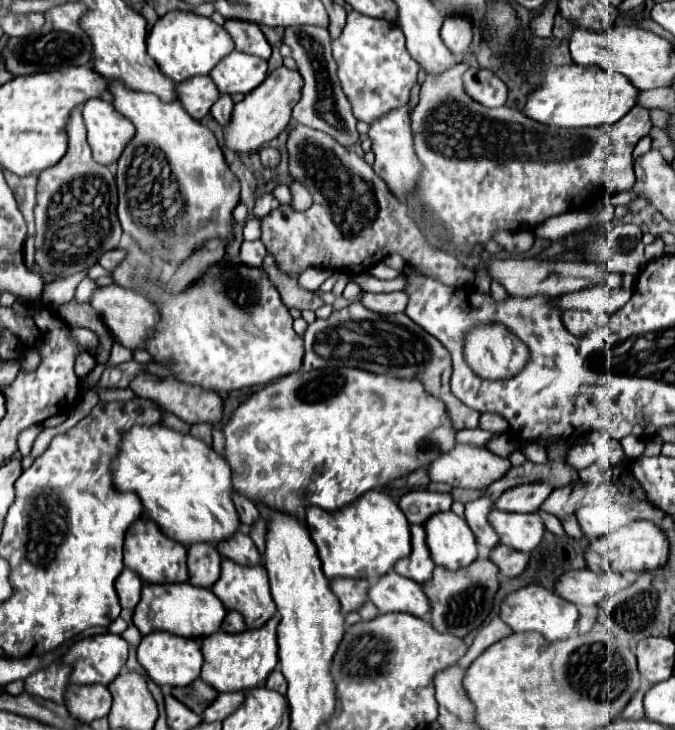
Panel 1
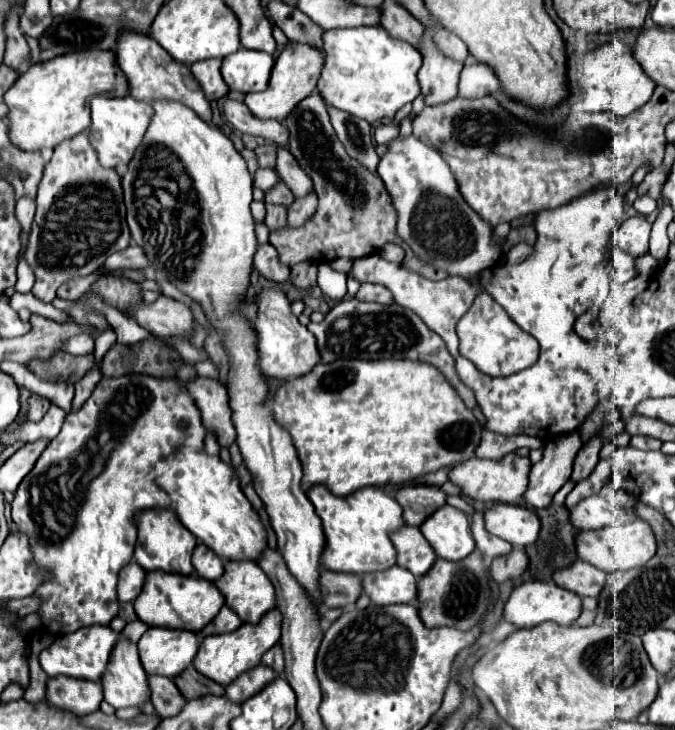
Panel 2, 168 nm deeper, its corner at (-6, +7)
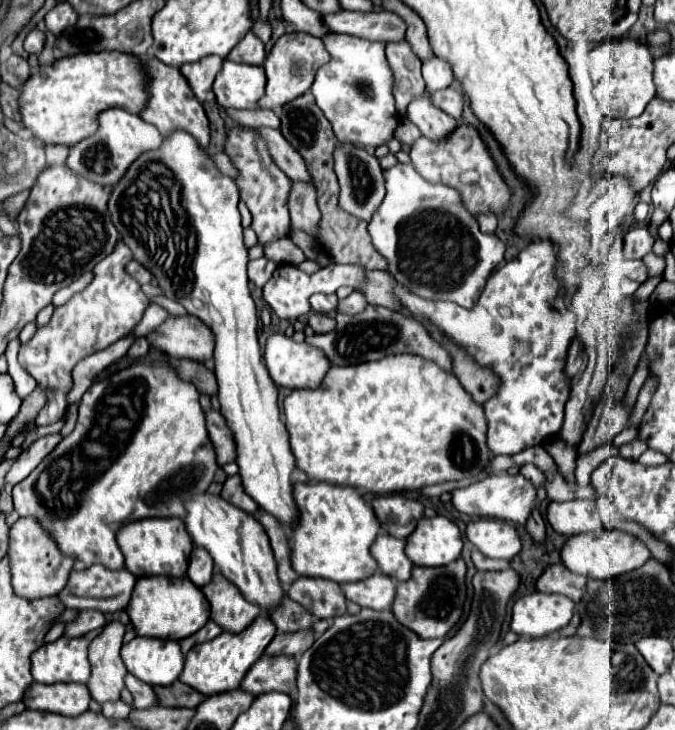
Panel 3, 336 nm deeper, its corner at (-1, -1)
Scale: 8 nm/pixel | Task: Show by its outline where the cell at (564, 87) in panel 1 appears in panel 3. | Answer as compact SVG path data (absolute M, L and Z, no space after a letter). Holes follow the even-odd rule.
M613 38L599 44L589 54L589 72L593 80L593 94L599 112L609 118L635 118L641 116L651 98L655 98L653 84L653 56L649 50L631 38Z

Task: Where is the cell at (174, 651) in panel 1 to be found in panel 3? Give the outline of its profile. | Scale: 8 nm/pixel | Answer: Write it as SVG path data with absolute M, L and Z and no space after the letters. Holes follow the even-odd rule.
M135 636L123 644L121 658L127 670L151 686L173 684L183 670L183 652L175 640Z

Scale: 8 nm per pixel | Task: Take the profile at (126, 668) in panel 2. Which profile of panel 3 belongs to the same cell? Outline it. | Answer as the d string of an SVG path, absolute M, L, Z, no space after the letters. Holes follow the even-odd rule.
M109 622L105 624L103 632L89 644L91 678L87 688L91 690L93 700L99 704L117 702L121 698L121 690L125 688L127 668L119 656L123 634L125 626L121 622Z

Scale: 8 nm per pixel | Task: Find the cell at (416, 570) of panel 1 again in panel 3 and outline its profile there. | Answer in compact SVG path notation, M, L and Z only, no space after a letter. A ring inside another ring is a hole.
M379 534L377 540L371 546L373 558L379 562L379 568L383 574L403 582L411 578L413 562L405 554L405 540L395 540L395 536Z

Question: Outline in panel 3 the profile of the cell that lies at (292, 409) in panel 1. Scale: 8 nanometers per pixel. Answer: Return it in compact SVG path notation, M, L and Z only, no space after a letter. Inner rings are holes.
M413 354L385 356L383 360L357 364L357 366L331 366L319 388L293 390L283 402L283 412L285 412L285 426L291 436L291 452L295 456L297 468L307 474L307 482L329 482L335 486L361 488L371 494L391 494L391 492L403 492L403 490L417 490L421 486L439 484L439 482L447 482L447 480L479 478L487 470L487 464L489 464L487 460L491 458L491 452L485 444L487 420L483 416L483 406L479 406L471 400L471 396L463 390L463 386L459 384L459 380L453 374L445 372L435 362L425 360L421 356L413 356Z

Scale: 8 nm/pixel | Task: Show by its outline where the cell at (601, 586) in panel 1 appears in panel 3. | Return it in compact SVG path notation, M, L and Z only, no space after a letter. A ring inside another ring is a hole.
M553 564L549 566L541 578L537 580L537 590L539 592L549 592L549 594L563 594L571 598L573 602L579 602L583 598L587 586L587 578L569 572L563 564Z

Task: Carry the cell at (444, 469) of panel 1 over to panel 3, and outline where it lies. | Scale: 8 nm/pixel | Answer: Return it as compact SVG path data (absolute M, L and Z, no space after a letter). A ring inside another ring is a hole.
M499 472L499 474L487 476L479 482L473 482L465 488L457 488L451 492L451 496L453 496L453 506L463 514L483 516L483 518L493 516L493 518L499 518L505 522L525 524L531 514L531 508L535 504L535 486L523 474L511 476L507 472Z

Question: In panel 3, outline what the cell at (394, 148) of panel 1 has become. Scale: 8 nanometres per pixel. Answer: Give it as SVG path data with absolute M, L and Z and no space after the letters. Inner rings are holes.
M411 162L395 164L383 172L387 194L369 224L373 246L387 258L391 276L429 300L451 300L473 308L487 276L505 256L505 244L497 236L479 230L479 222L463 210L455 188L429 182Z

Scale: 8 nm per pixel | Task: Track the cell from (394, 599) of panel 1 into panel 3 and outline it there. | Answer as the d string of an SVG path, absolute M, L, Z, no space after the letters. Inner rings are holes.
M377 572L367 580L343 584L343 592L347 600L357 602L361 608L389 610L395 600L397 584L389 576L383 576L381 572Z

